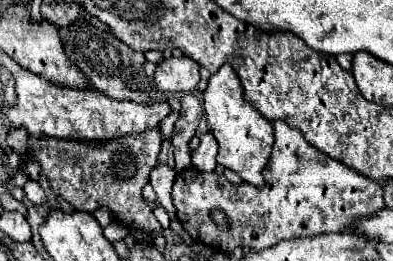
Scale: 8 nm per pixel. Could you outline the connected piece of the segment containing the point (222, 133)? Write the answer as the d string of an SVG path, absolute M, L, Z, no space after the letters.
M221 65L221 69L211 75L209 85L203 91L203 107L207 113L209 131L219 143L217 163L261 189L265 185L263 169L267 167L273 149L273 123L267 121L249 101L245 101L241 81L231 65Z

